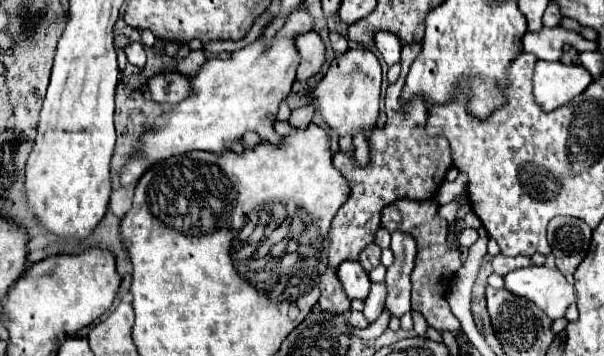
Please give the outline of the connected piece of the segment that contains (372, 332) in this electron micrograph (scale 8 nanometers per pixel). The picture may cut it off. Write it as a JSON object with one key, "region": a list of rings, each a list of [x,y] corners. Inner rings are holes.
{"region":[[[383,311],[381,313],[381,317],[373,323],[373,325],[369,325],[367,329],[352,329],[352,336],[359,337],[363,340],[377,339],[383,331],[385,331],[385,327],[389,325],[389,315],[387,315],[387,311]]]}

